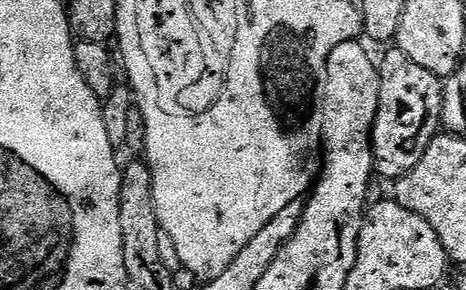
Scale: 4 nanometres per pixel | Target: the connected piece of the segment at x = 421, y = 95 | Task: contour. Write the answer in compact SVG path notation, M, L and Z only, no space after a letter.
M391 50L378 64L380 97L376 107L376 120L372 123L370 147L375 160L374 168L389 178L405 176L416 165L426 146L432 141L434 129L428 125L427 100L439 101L442 84L437 73L418 66L405 52Z

